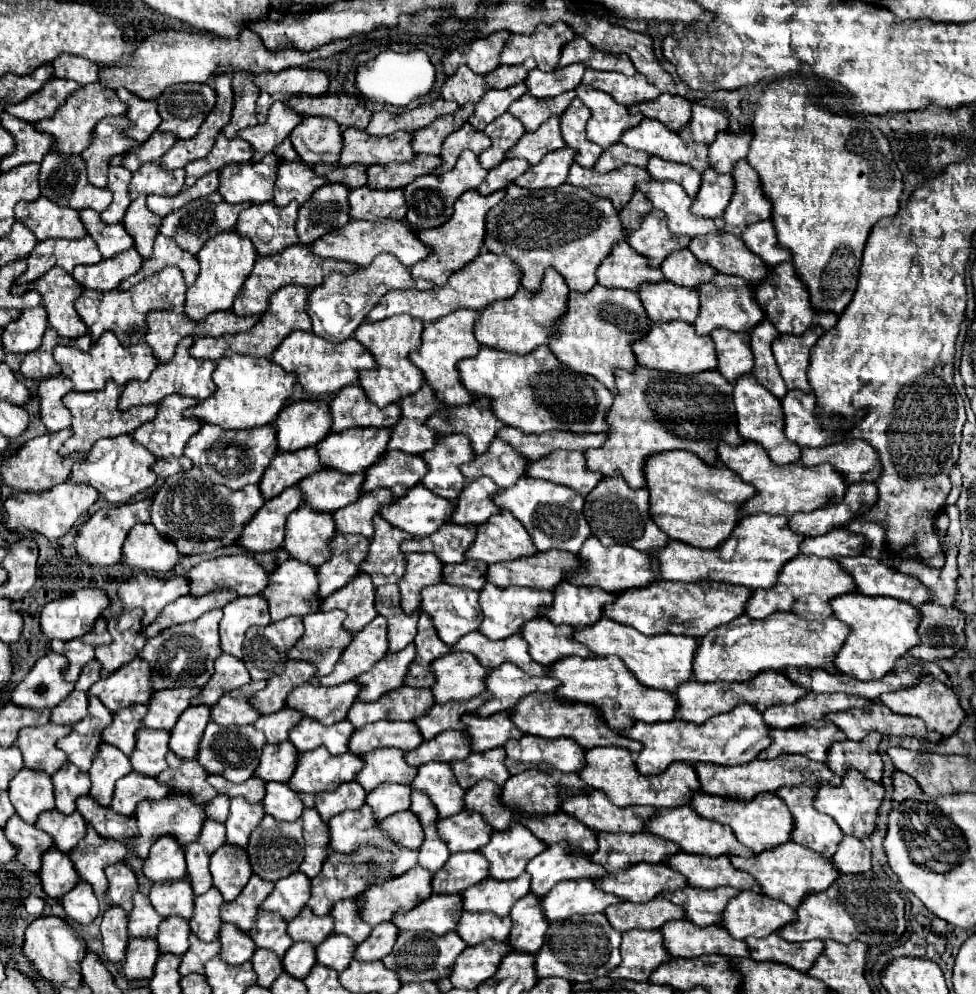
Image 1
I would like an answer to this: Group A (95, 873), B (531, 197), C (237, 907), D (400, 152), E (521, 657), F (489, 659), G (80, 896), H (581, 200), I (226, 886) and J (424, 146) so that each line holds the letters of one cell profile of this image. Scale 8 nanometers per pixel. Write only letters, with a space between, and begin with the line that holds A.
A
B H
C
D
E F
G
I
J

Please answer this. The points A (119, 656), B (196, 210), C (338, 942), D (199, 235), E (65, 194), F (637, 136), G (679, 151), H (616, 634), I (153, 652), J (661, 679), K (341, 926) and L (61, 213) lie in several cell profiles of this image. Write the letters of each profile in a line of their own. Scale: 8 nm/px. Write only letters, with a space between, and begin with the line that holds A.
A
B D
C
E
F G
H J
I
K
L

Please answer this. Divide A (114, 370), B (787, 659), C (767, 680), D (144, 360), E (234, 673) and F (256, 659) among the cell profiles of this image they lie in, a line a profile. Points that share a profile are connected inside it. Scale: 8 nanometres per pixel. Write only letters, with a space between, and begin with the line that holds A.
A D
B
C
E
F

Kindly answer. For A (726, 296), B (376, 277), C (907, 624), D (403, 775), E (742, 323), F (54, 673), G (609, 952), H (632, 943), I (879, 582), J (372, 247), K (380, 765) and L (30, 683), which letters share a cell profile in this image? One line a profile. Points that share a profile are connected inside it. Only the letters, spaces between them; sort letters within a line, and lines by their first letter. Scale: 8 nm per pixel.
A E
B
C
D K
F L
G
H
I
J

